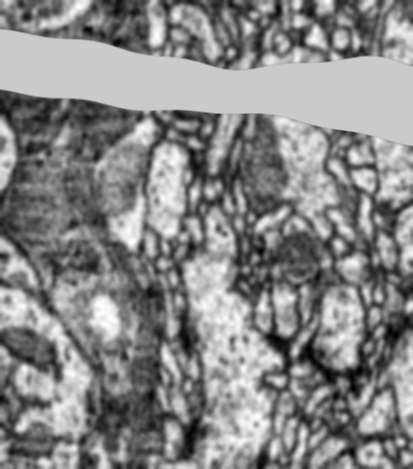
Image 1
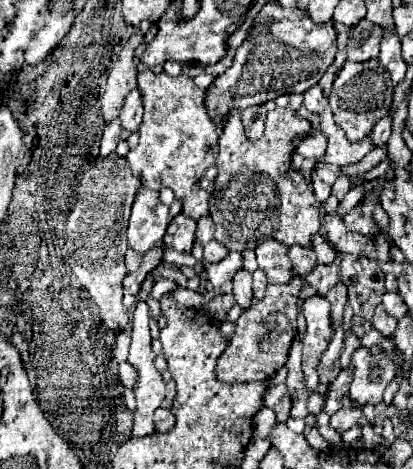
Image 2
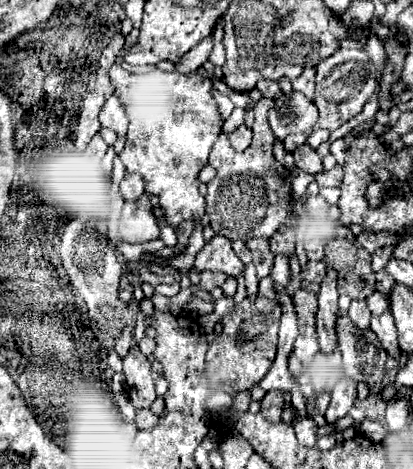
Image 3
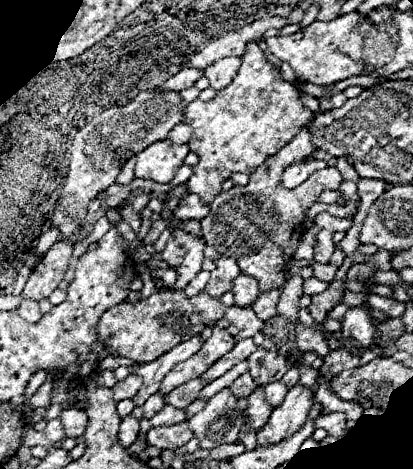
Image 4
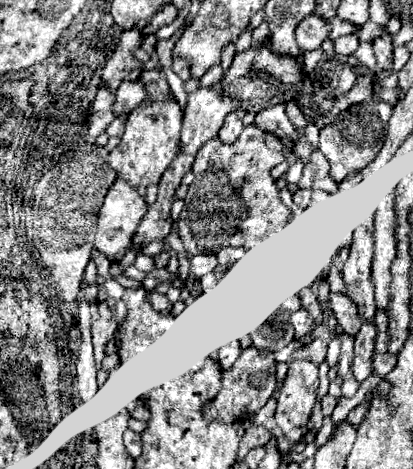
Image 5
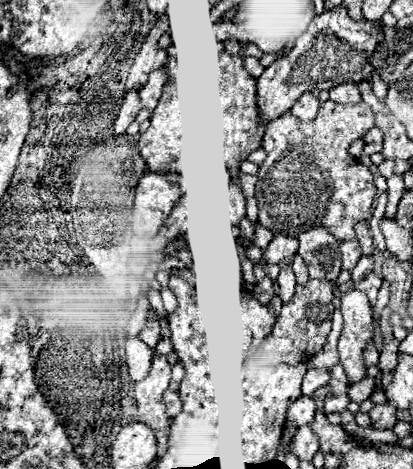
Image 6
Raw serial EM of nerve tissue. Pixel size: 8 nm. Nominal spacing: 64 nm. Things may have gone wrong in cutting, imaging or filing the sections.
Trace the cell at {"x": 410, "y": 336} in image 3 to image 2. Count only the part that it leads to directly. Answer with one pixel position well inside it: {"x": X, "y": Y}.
{"x": 410, "y": 287}

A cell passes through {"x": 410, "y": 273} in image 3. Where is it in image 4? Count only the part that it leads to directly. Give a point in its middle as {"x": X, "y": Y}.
{"x": 309, "y": 376}

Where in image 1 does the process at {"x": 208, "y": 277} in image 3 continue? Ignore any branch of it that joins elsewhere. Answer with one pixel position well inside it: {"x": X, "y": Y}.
{"x": 273, "y": 221}

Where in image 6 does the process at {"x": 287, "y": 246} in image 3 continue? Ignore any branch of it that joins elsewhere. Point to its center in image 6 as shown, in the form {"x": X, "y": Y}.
{"x": 351, "y": 252}

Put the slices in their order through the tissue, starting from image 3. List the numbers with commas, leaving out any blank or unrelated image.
3, 4, 2, 6, 5, 1

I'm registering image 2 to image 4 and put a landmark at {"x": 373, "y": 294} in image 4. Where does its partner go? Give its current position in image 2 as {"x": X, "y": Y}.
{"x": 390, "y": 166}

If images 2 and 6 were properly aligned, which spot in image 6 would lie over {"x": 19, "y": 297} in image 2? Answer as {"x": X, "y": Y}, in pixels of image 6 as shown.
{"x": 28, "y": 272}

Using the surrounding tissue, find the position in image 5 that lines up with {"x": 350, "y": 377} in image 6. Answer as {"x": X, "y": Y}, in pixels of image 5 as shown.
{"x": 283, "y": 440}

